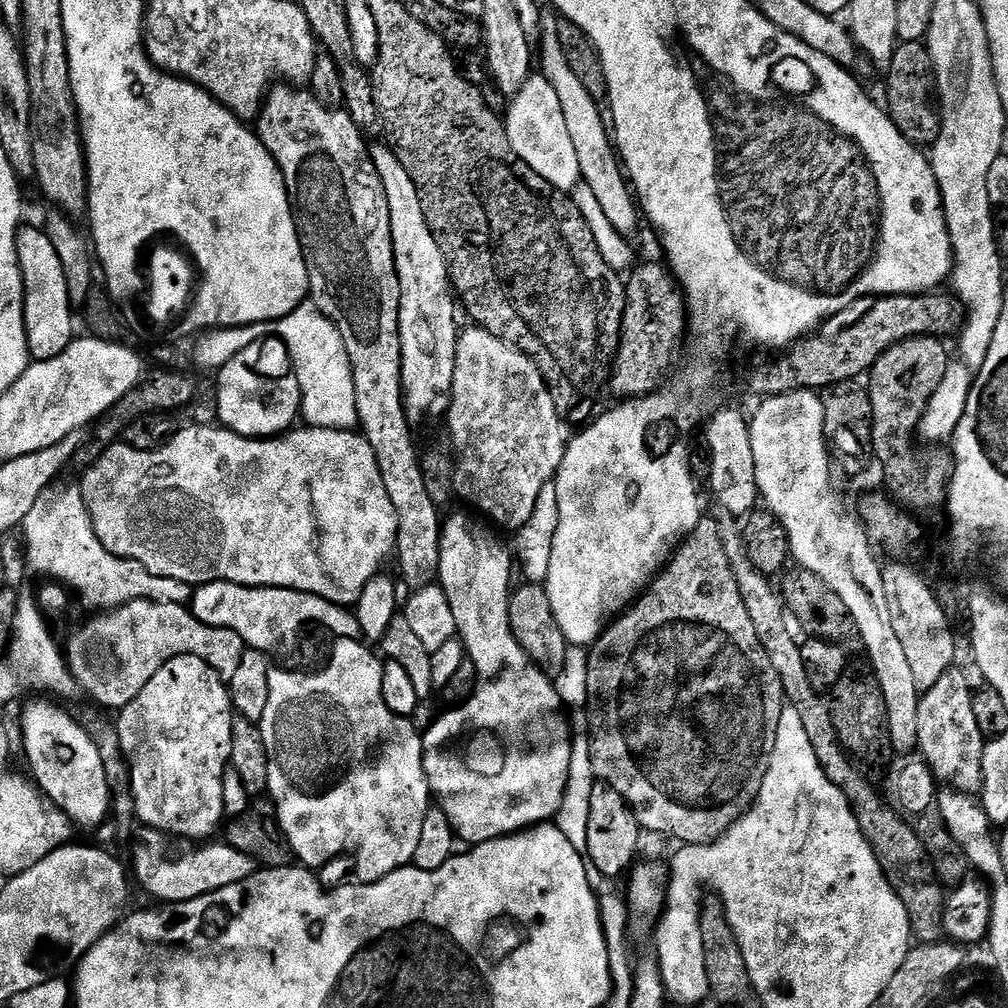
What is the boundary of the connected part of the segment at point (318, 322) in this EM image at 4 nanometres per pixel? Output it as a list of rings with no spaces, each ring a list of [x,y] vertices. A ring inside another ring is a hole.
[[[305,302],[275,321],[274,332],[292,356],[292,368],[300,383],[300,416],[317,428],[355,429],[358,424],[356,382],[344,338],[334,321],[315,303]]]

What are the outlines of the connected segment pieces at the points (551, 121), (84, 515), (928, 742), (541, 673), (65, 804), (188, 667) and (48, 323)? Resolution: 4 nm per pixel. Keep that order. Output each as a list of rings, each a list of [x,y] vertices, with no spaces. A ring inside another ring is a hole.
[[[542,74],[529,75],[524,85],[511,97],[509,104],[512,105],[508,108],[508,116],[506,112],[506,127],[510,146],[514,146],[514,154],[518,154],[518,158],[522,158],[522,162],[526,162],[530,170],[542,174],[542,178],[546,178],[546,182],[550,182],[559,192],[571,193],[572,187],[576,183],[580,184],[582,180],[578,153],[574,151],[574,141],[570,138],[570,129],[566,126],[566,117],[562,114],[562,102],[558,102],[558,93],[552,83]]]
[[[51,486],[46,489],[38,498],[38,502],[34,502],[34,510],[30,510],[30,514],[26,514],[22,525],[23,532],[24,540],[28,543],[29,566],[44,576],[52,575],[48,577],[51,577],[53,581],[63,582],[73,593],[76,591],[86,607],[96,608],[92,610],[111,610],[128,603],[130,600],[150,599],[178,604],[182,600],[180,595],[186,591],[185,585],[181,581],[172,580],[166,576],[154,576],[139,561],[127,559],[125,556],[116,556],[109,551],[94,530],[84,495],[80,493],[79,487],[58,488],[58,486]]]
[[[959,666],[942,673],[932,689],[920,697],[918,706],[918,752],[937,777],[950,780],[953,787],[969,794],[981,791],[984,783],[982,758],[986,737],[974,714],[974,692]]]
[[[456,512],[452,517],[445,519],[443,521],[442,527],[439,529],[440,533],[440,570],[438,573],[438,583],[441,588],[444,589],[444,592],[450,598],[451,609],[454,610],[454,620],[456,622],[456,630],[459,636],[459,639],[463,640],[464,647],[466,649],[467,659],[472,660],[474,662],[474,666],[478,669],[478,683],[476,685],[475,692],[472,693],[471,696],[468,697],[467,700],[457,703],[455,706],[449,707],[452,708],[449,710],[445,716],[440,716],[436,721],[433,722],[432,725],[429,726],[428,732],[423,733],[422,739],[424,741],[424,769],[426,770],[426,778],[428,779],[428,787],[430,789],[431,795],[433,797],[436,796],[438,799],[438,807],[442,809],[446,818],[449,819],[450,826],[452,827],[455,835],[462,839],[466,839],[470,841],[471,844],[485,844],[487,840],[497,840],[499,836],[511,836],[513,832],[522,832],[530,828],[535,828],[537,824],[543,824],[545,822],[551,821],[553,817],[555,817],[556,813],[560,811],[560,807],[562,806],[562,798],[566,794],[566,786],[568,785],[568,775],[570,774],[570,762],[572,761],[572,746],[574,743],[573,737],[570,735],[568,737],[568,728],[570,732],[570,724],[564,721],[564,716],[560,713],[560,708],[562,709],[562,701],[560,699],[560,695],[556,692],[556,685],[554,683],[553,677],[549,675],[545,669],[541,668],[539,664],[535,664],[532,659],[528,657],[528,652],[522,647],[522,645],[518,642],[518,638],[513,634],[512,627],[510,626],[510,614],[508,613],[508,601],[510,599],[510,587],[508,588],[508,579],[512,576],[512,562],[514,566],[514,552],[513,549],[507,548],[506,545],[503,544],[502,541],[499,540],[498,537],[495,536],[494,533],[491,532],[493,529],[489,527],[487,523],[483,519],[475,520],[472,516],[467,516],[464,512]]]
[[[36,700],[25,706],[20,728],[24,731],[24,752],[32,767],[31,775],[40,790],[79,825],[100,824],[104,816],[106,820],[110,812],[110,781],[100,746],[83,723],[56,704]]]
[[[181,654],[172,660],[167,660],[158,670],[158,674],[154,674],[154,678],[150,678],[150,682],[146,682],[146,686],[142,686],[138,698],[134,698],[127,706],[119,709],[118,716],[120,716],[120,720],[117,719],[115,725],[119,732],[120,745],[130,765],[132,796],[136,799],[136,816],[139,823],[150,828],[163,828],[169,834],[175,834],[180,838],[187,838],[192,842],[204,842],[209,838],[215,837],[212,835],[219,828],[221,831],[222,825],[226,820],[223,780],[224,772],[230,767],[232,727],[234,721],[233,699],[229,685],[200,656]]]
[[[21,227],[16,233],[16,249],[24,275],[24,329],[28,331],[28,355],[33,361],[49,360],[62,354],[74,339],[74,305],[68,297],[66,274],[50,238],[39,227]]]

